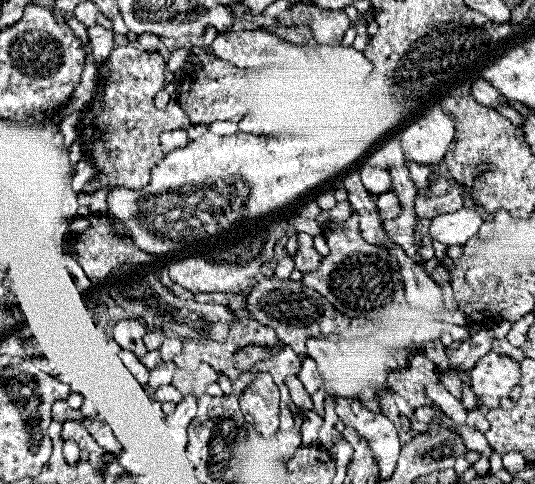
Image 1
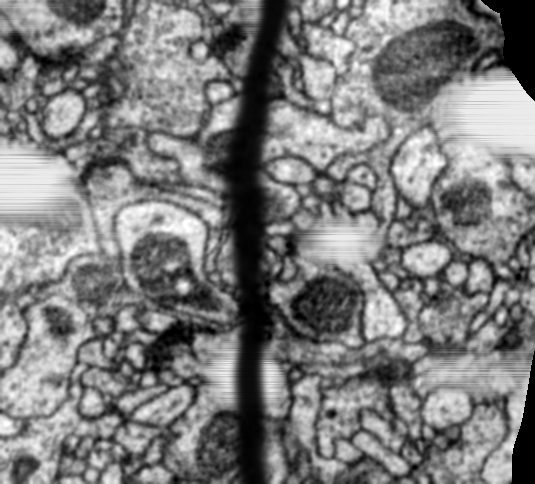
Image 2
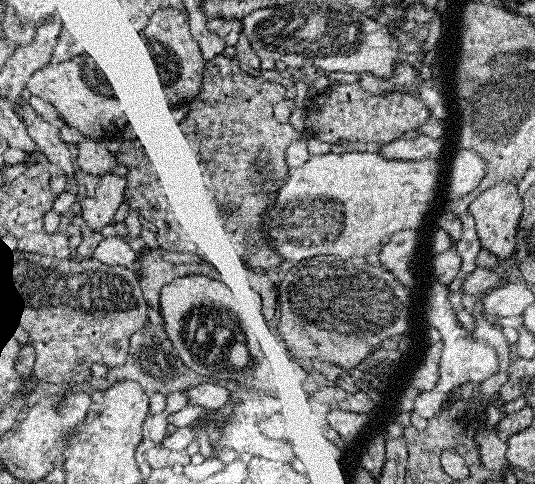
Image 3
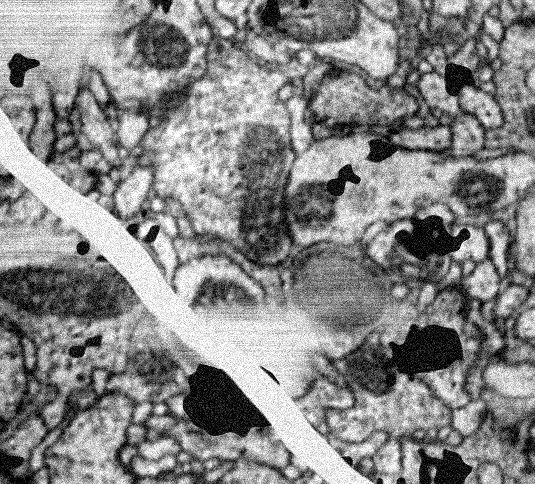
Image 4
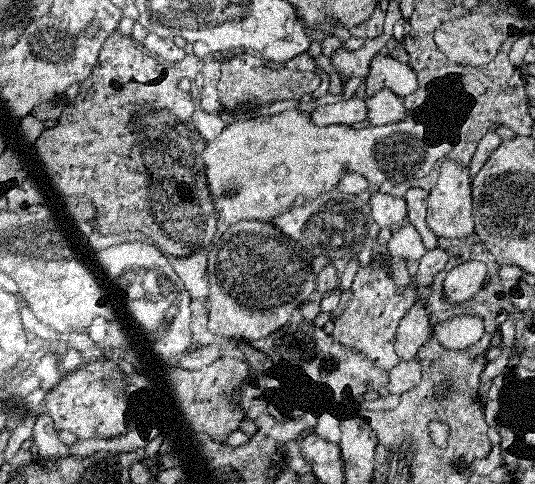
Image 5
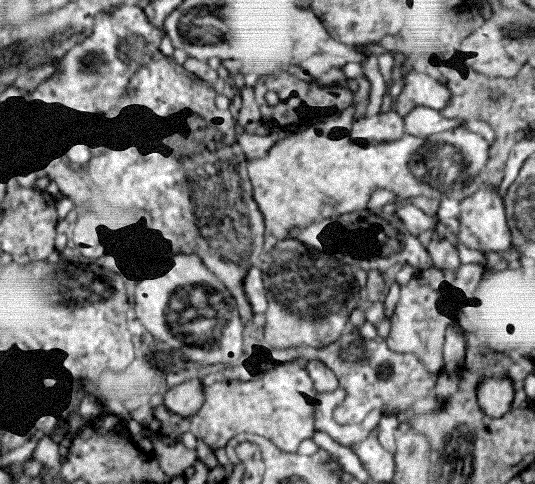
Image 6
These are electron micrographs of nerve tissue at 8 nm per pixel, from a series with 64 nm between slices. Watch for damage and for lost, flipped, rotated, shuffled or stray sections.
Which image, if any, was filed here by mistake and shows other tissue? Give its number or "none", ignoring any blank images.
none

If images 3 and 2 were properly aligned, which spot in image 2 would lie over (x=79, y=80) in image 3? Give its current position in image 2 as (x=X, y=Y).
(x=44, y=0)

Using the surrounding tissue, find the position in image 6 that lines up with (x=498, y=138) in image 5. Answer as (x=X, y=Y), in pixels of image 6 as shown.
(x=528, y=144)

